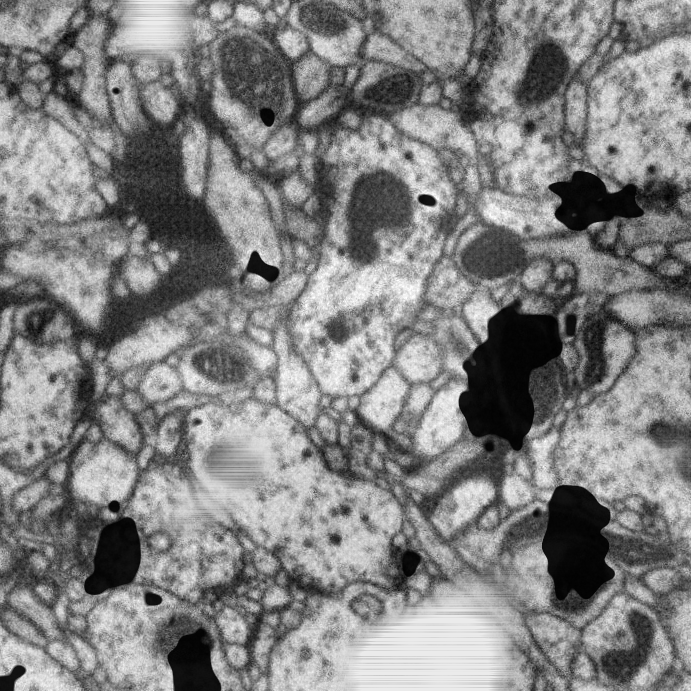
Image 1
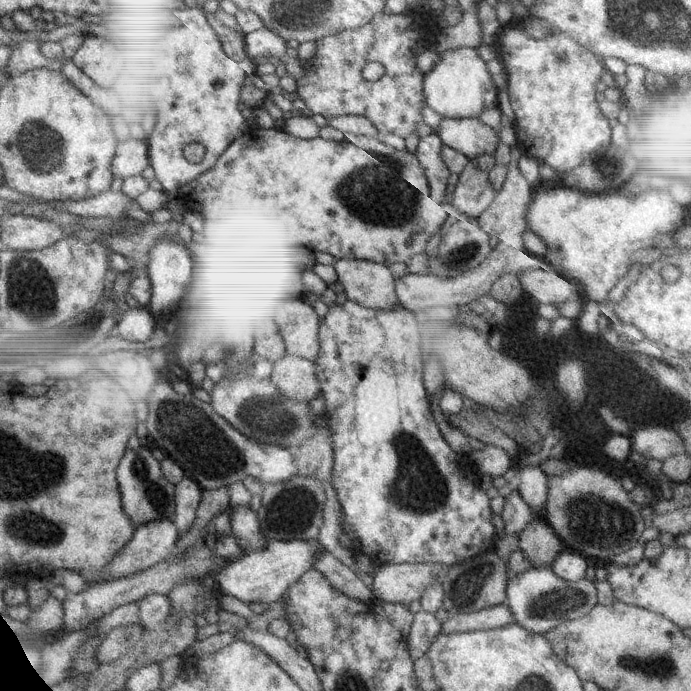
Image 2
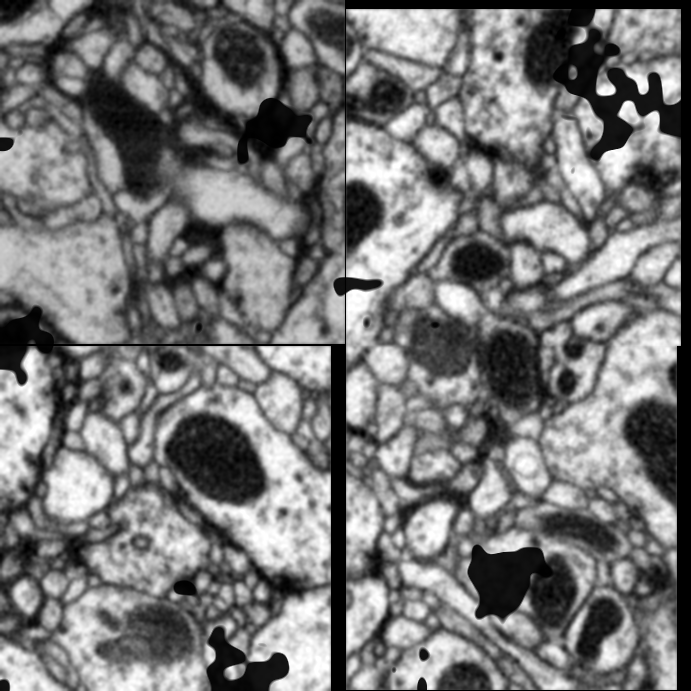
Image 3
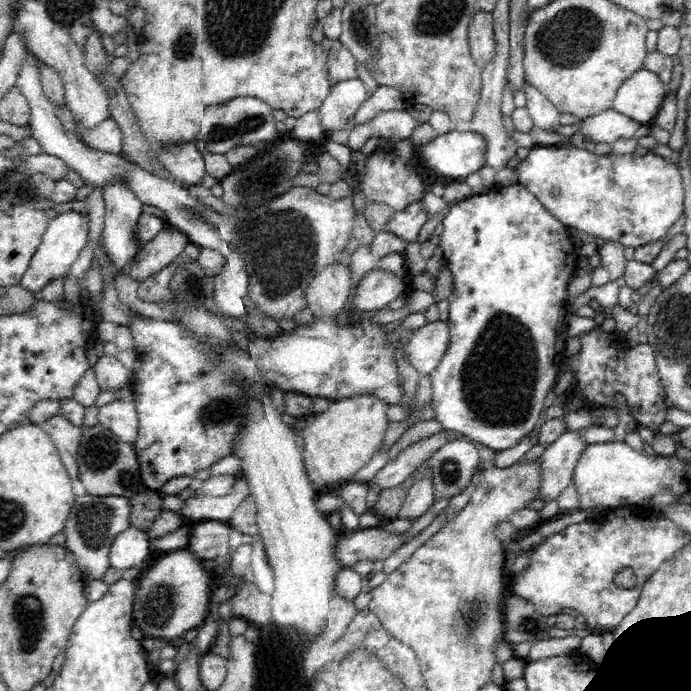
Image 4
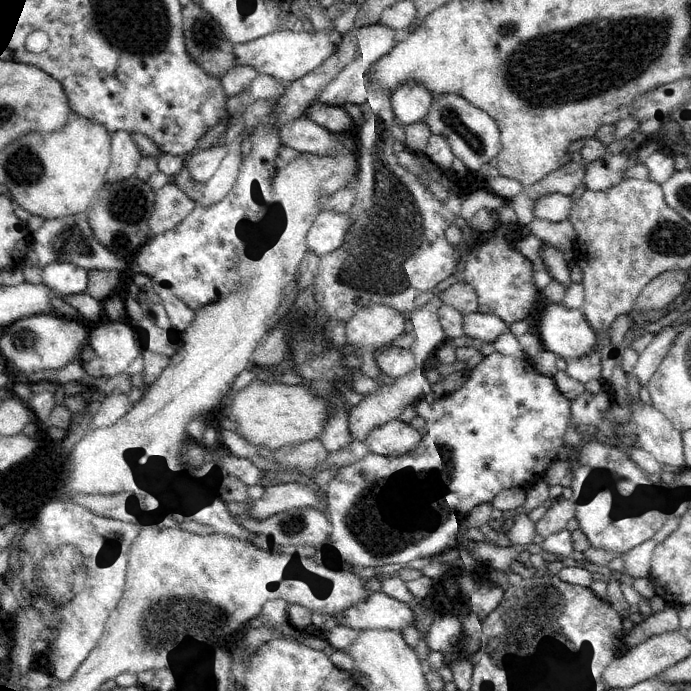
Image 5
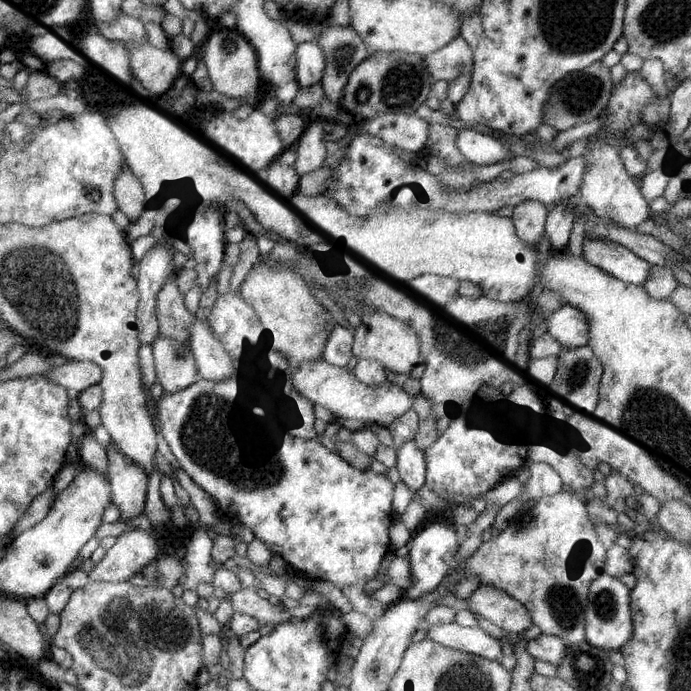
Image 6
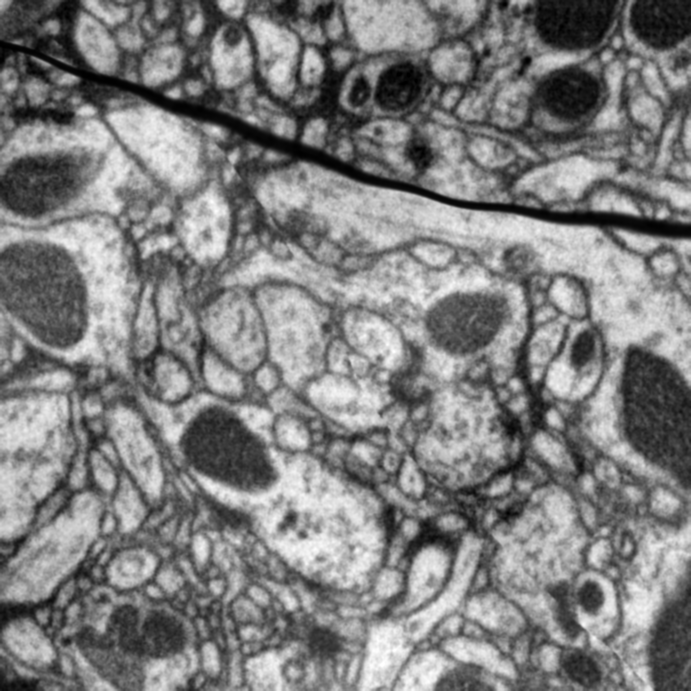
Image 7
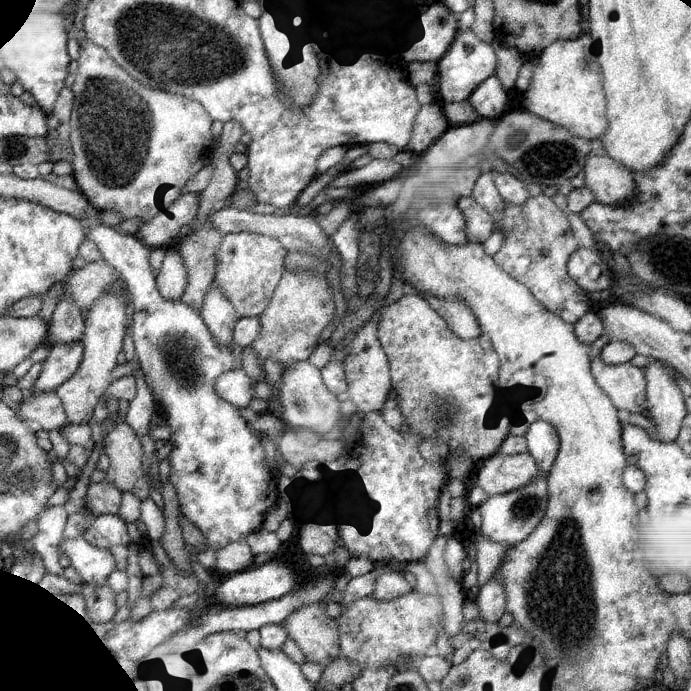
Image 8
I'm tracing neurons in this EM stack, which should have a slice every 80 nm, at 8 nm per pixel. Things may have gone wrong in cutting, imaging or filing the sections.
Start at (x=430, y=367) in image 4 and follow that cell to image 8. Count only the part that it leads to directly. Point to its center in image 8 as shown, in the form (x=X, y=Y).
(x=236, y=387)

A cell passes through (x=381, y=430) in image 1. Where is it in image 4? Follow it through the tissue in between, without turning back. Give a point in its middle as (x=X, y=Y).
(x=376, y=289)

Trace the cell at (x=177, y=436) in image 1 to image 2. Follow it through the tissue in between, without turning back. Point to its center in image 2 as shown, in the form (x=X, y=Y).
(x=426, y=153)

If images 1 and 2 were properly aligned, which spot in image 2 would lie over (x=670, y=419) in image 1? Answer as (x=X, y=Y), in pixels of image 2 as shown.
(x=49, y=482)

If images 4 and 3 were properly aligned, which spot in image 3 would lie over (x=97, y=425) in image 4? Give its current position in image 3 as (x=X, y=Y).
(x=412, y=106)

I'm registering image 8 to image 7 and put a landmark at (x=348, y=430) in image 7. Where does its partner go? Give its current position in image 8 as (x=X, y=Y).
(x=292, y=416)

